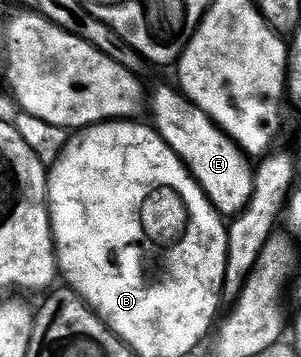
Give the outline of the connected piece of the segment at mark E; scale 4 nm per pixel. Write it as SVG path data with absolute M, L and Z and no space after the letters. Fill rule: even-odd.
M175 87L157 90L150 104L154 106L154 127L160 136L188 165L192 177L202 186L216 211L225 218L235 218L250 203L255 192L254 164L244 151L209 118L198 105Z

